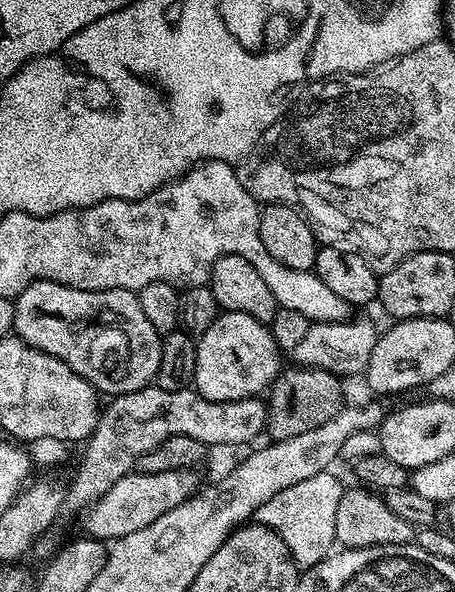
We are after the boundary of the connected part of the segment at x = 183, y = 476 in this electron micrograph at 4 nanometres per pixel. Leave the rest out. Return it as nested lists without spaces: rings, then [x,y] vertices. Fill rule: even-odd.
[[[195,468],[185,470],[170,470],[169,472],[153,472],[152,474],[140,474],[132,472],[121,476],[105,492],[103,496],[91,503],[85,511],[83,526],[88,535],[100,540],[114,540],[121,536],[129,536],[129,532],[138,532],[139,529],[153,524],[153,520],[158,520],[165,516],[165,512],[177,508],[185,499],[191,497],[200,489],[200,471]]]

